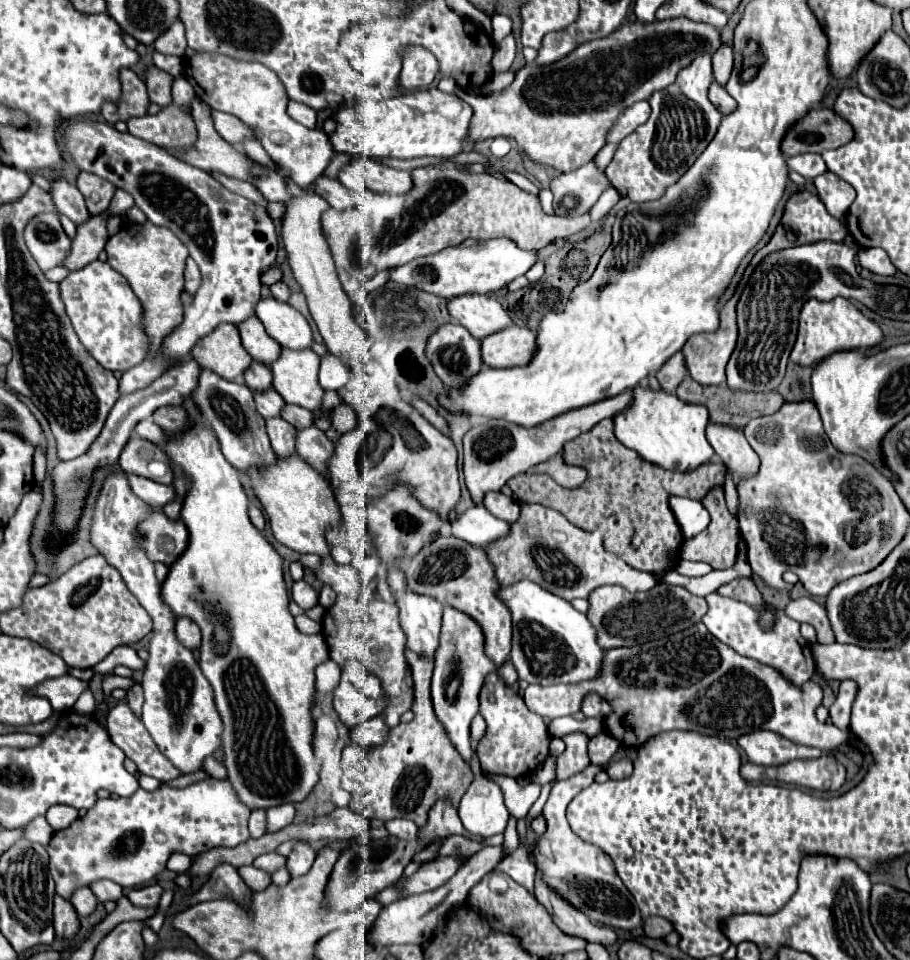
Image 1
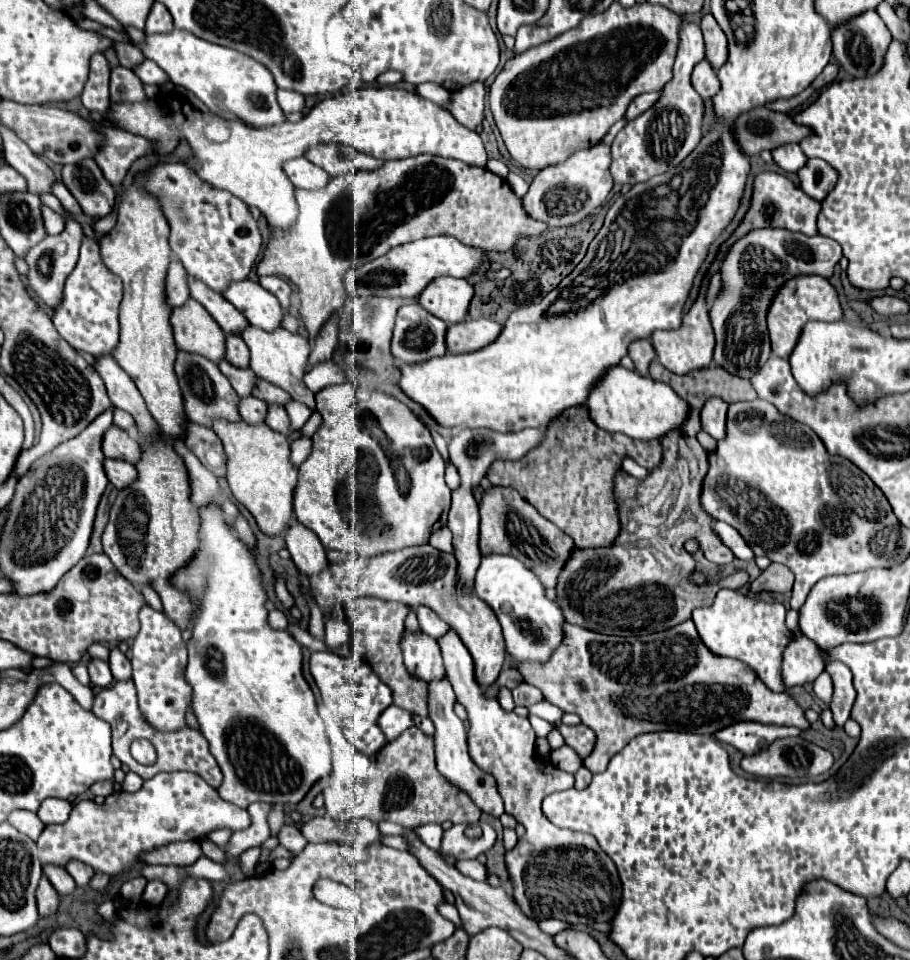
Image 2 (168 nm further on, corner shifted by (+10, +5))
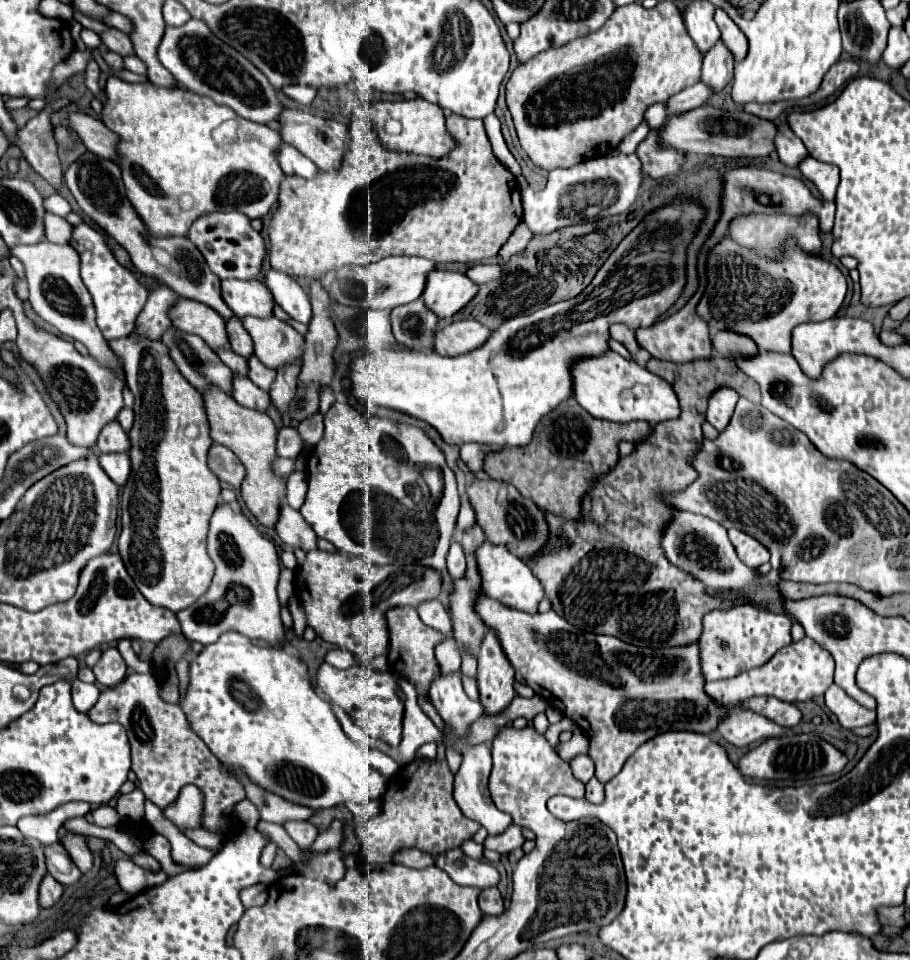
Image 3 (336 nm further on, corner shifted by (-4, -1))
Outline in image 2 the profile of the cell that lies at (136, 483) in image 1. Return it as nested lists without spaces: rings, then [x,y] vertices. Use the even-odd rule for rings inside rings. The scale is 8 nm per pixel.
[[[104,459],[104,471],[106,471],[108,481],[116,489],[124,489],[136,477],[134,465],[128,461],[120,461],[120,459]]]

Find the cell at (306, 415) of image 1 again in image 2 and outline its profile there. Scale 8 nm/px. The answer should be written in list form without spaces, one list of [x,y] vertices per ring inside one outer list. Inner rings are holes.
[[[260,377],[256,379],[256,385],[252,389],[252,395],[258,397],[258,399],[262,399],[262,401],[280,403],[280,405],[284,405],[290,399],[290,395],[284,389],[280,389],[278,385],[272,385],[272,383],[268,383],[268,381],[260,379]]]

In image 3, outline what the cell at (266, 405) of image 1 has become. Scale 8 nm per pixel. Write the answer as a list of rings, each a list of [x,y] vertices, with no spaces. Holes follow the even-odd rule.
[[[224,349],[224,351],[216,351],[216,353],[234,371],[234,375],[238,375],[238,377],[248,375],[248,363],[240,355],[236,355],[232,349]]]

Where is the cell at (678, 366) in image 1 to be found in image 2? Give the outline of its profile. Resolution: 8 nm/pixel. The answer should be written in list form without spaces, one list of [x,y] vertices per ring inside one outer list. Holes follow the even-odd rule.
[[[636,339],[628,345],[628,357],[634,361],[634,367],[640,375],[648,375],[648,365],[654,361],[654,347],[648,339]]]

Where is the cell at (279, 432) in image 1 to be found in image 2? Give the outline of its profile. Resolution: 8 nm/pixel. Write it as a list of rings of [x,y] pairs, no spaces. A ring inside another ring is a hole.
[[[252,395],[242,397],[242,399],[240,399],[240,405],[238,405],[238,411],[240,411],[242,419],[244,419],[246,423],[254,423],[254,425],[264,423],[266,409],[268,409],[266,401],[260,401],[260,399],[252,397]]]

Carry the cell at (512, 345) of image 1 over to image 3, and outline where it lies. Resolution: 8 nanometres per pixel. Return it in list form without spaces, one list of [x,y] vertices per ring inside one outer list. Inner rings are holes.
[[[456,321],[436,331],[436,353],[440,355],[464,355],[482,347],[492,331],[478,321]]]

